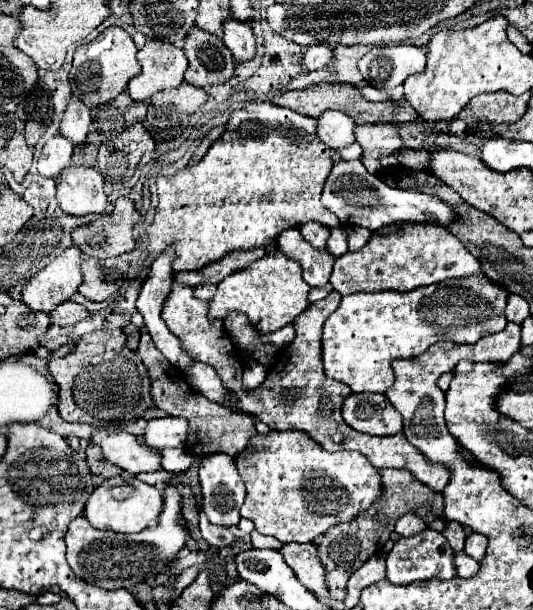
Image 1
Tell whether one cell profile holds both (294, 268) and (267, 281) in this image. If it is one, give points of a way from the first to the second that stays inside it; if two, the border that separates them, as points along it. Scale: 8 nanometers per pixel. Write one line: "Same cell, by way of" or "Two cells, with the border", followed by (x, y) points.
Same cell, by way of (298, 271), (290, 283), (279, 283)

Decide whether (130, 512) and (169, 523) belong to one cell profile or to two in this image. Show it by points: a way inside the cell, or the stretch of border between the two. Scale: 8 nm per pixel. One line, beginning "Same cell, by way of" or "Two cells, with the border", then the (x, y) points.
Two cells, with the border (84, 516), (95, 529), (111, 530), (119, 533), (138, 533), (156, 524), (166, 505), (164, 497)

